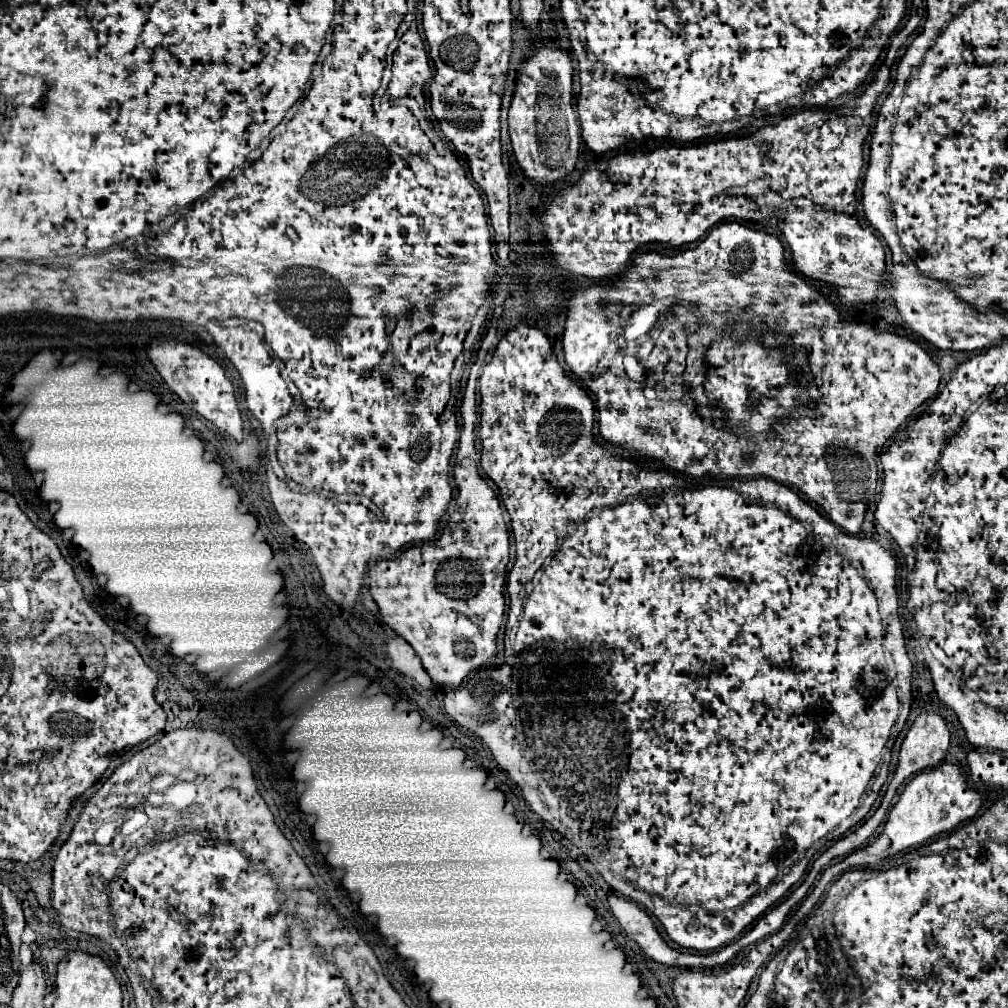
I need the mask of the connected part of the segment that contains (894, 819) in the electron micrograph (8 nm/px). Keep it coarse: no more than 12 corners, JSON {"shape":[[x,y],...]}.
{"shape":[[952,763],[916,775],[888,813],[886,853],[928,843],[982,805]]}

